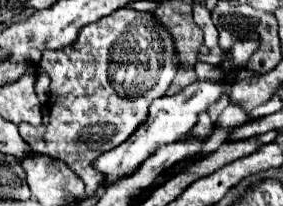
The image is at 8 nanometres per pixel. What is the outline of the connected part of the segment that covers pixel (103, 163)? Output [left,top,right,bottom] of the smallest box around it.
[93,81,225,185]

